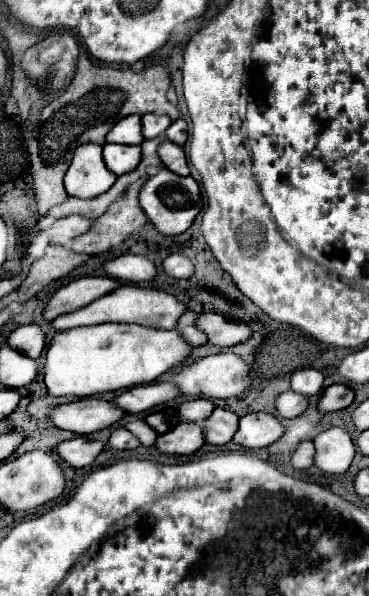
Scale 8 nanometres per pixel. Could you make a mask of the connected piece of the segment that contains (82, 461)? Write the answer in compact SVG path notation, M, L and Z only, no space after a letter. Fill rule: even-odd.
M71 439L71 441L63 441L57 447L59 455L73 467L85 467L89 465L101 451L103 451L103 443L101 441L87 441L87 439Z

